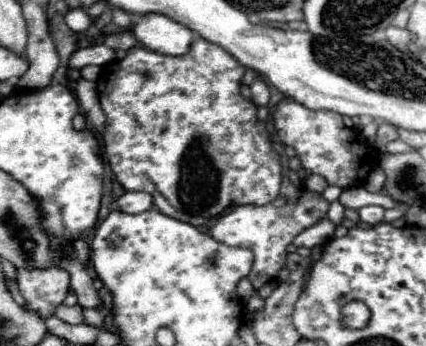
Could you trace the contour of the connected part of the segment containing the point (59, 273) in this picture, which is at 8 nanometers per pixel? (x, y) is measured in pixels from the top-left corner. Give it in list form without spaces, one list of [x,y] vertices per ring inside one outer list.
[[[54,266],[46,270],[18,268],[16,282],[20,294],[26,300],[26,310],[34,310],[42,318],[50,318],[66,298],[70,274]]]

